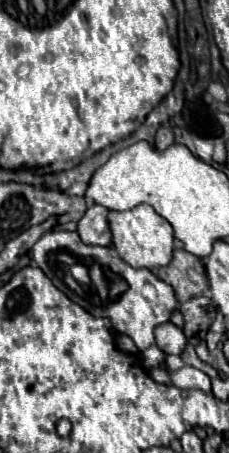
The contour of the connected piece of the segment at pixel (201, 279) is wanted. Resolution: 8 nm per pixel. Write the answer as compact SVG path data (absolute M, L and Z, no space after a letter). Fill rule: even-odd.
M176 250L174 260L168 268L160 270L160 278L172 282L176 290L176 298L180 302L186 302L194 296L200 296L208 290L206 286L206 270L200 258L194 258L194 254L186 250Z

